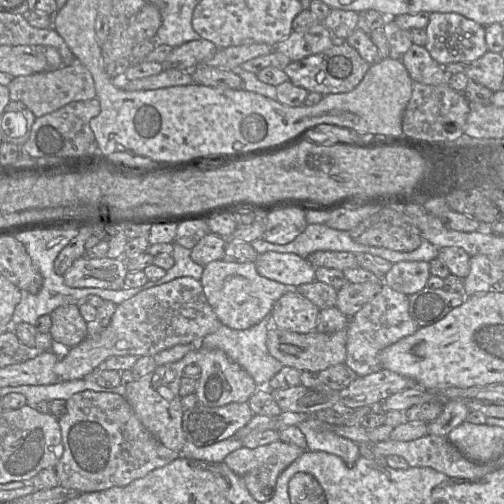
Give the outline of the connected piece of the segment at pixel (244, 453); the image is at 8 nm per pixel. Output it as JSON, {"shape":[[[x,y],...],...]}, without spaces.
{"shape":[[[279,440],[254,449],[242,447],[227,455],[223,463],[242,478],[248,491],[256,501],[264,503],[272,498],[277,479],[281,473],[297,460],[303,452],[304,450],[298,446]]]}

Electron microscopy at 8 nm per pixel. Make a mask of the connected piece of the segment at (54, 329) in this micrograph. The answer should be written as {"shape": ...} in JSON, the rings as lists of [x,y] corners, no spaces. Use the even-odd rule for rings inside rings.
{"shape":[[[76,304],[59,306],[50,314],[50,335],[63,348],[73,348],[89,336],[89,323],[82,317]]]}

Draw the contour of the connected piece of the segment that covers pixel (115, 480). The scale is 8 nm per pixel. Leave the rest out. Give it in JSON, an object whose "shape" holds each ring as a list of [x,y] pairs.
{"shape":[[[90,390],[76,393],[66,400],[66,413],[58,423],[63,452],[54,470],[61,487],[79,493],[127,486],[181,456],[158,441],[119,394]]]}

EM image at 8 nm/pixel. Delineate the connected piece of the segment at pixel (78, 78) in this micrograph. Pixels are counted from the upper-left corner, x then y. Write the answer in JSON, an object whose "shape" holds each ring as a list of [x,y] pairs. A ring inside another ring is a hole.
{"shape":[[[77,60],[56,70],[14,77],[7,87],[11,101],[22,102],[36,118],[52,113],[71,102],[86,101],[96,97],[91,73]]]}

